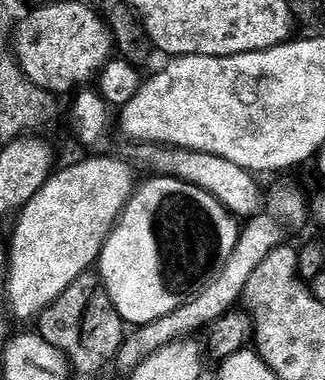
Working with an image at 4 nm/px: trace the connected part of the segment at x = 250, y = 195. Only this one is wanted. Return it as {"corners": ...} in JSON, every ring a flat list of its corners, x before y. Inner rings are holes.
{"corners":[[181,147,156,149,152,155,152,167,157,176,169,179,181,179,190,185,200,187,210,193,224,206,230,214,240,221,247,221,262,210,262,195,256,184,257,176,251,171,242,169,242,165,234,165,234,161,226,161,222,157,214,157,210,153,198,153]]}

